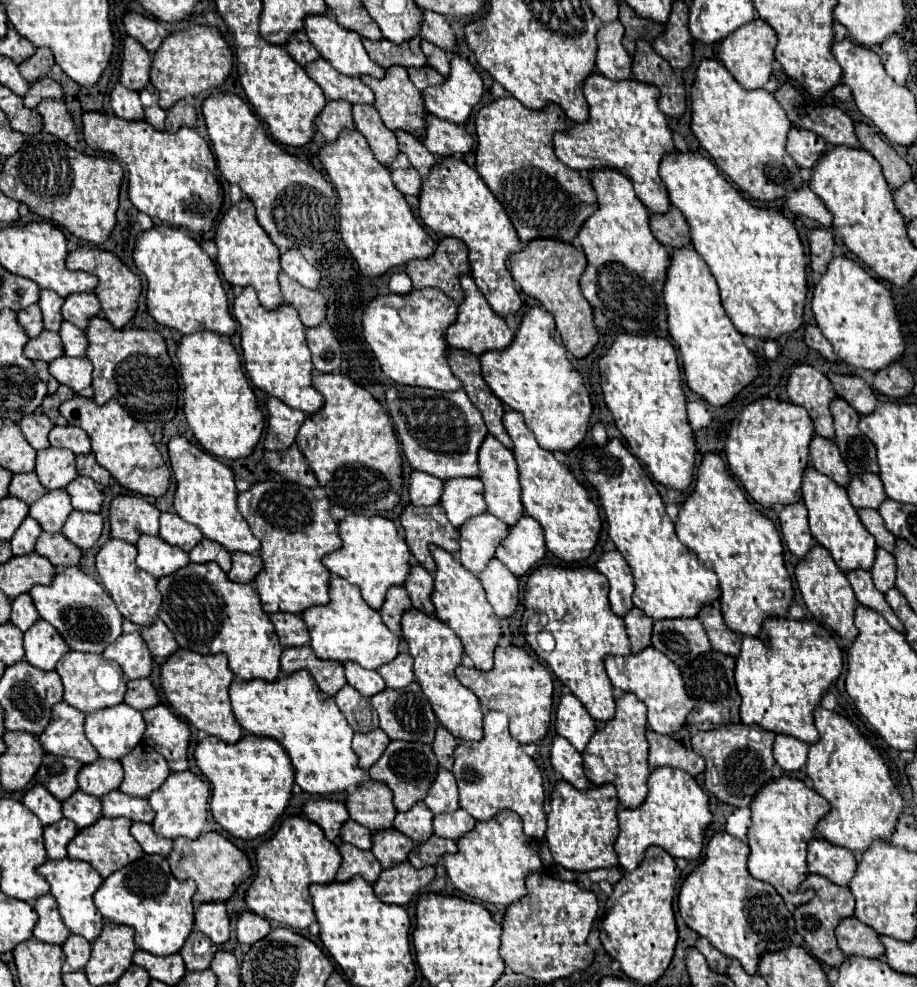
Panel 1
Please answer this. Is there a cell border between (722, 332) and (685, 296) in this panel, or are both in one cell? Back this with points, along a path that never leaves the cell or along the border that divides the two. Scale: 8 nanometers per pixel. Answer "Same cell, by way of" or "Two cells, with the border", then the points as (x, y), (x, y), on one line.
Same cell, by way of (710, 318)

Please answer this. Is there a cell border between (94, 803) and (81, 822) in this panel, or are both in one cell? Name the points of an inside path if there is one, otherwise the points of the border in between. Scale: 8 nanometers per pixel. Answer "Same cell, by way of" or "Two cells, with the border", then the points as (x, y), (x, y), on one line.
Same cell, by way of (82, 807)

